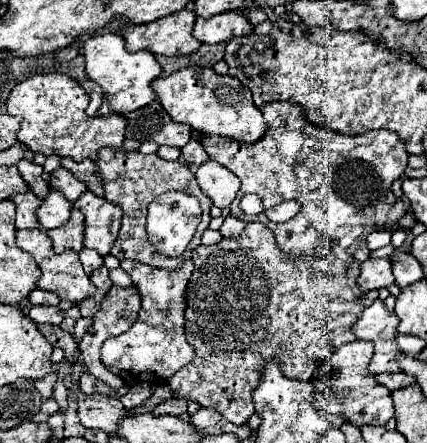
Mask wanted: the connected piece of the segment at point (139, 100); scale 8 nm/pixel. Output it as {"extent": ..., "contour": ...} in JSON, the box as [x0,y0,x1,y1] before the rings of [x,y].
{"extent":[83,33,163,115],"contour":[[[105,33],[105,35],[89,37],[83,43],[83,55],[85,55],[89,79],[99,83],[101,89],[103,89],[105,107],[107,107],[105,113],[127,115],[129,111],[145,107],[147,103],[151,103],[155,99],[155,91],[153,91],[151,83],[161,77],[163,69],[149,51],[129,53],[125,49],[125,41],[123,41],[121,35]]]}

